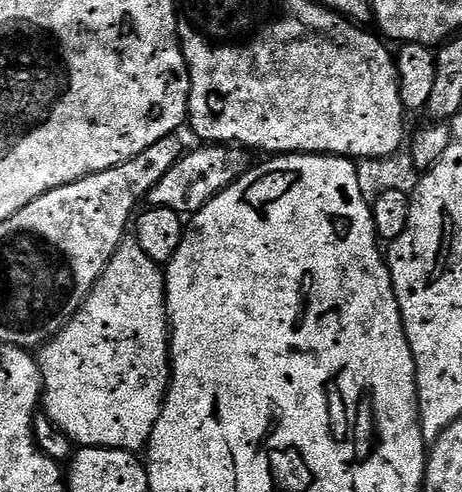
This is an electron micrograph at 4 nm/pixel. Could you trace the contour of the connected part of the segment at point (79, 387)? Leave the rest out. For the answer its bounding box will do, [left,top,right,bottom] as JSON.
[36,241,169,453]

